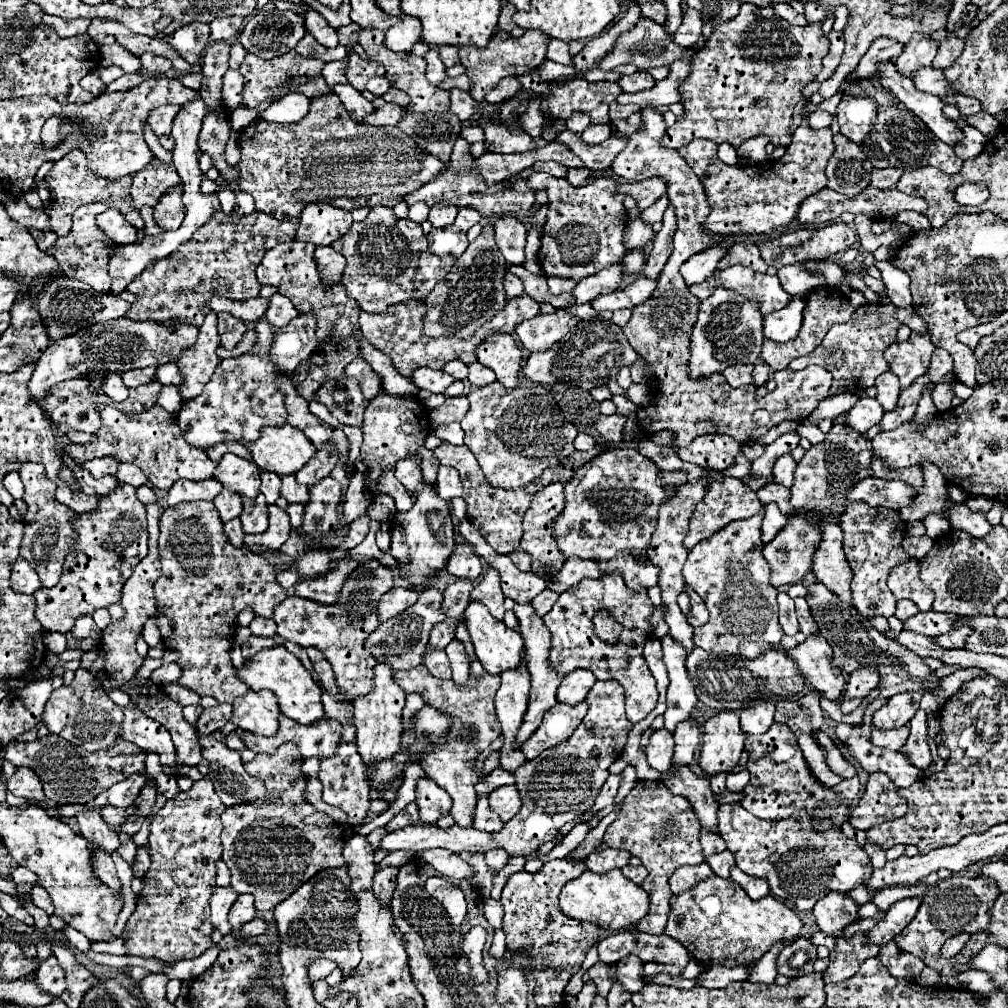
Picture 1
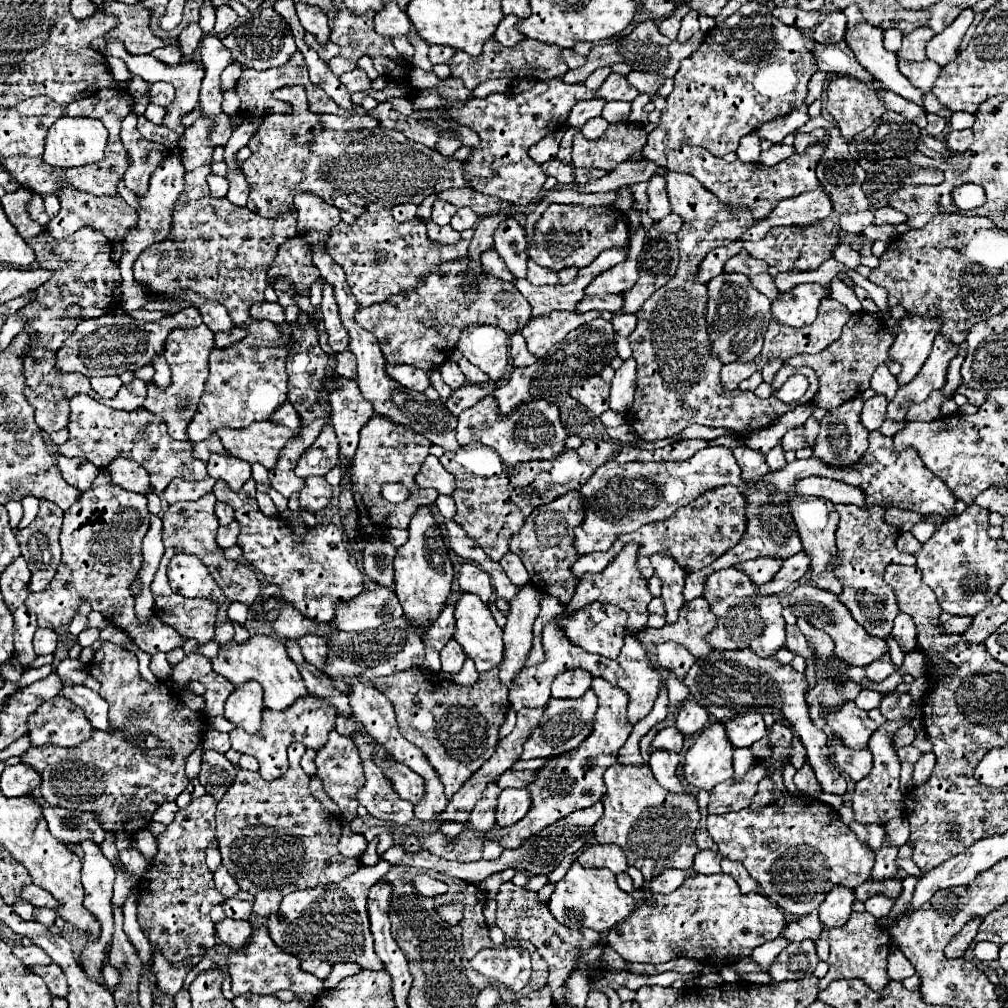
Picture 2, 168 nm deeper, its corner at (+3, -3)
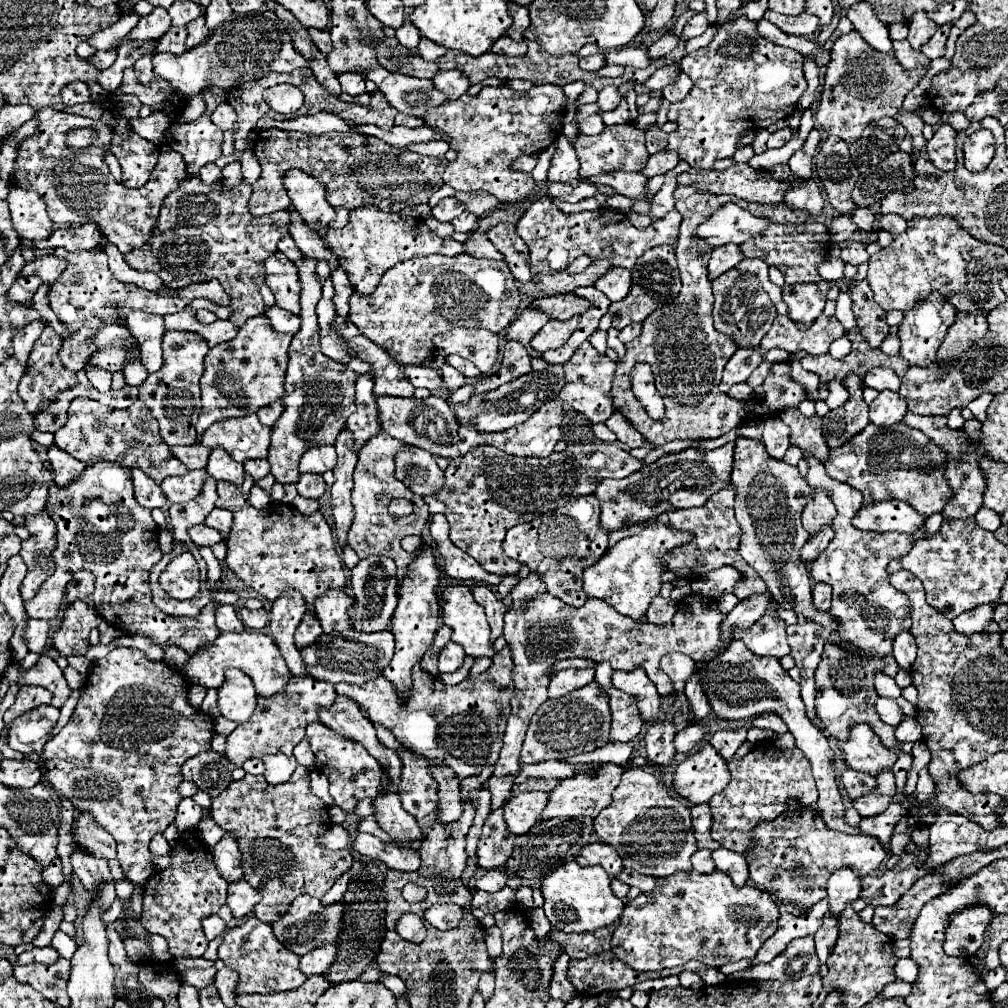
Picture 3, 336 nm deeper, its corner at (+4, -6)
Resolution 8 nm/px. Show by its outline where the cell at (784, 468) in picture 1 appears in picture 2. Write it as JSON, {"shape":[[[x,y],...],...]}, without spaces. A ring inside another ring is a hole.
{"shape":[[[777,443],[777,445],[765,455],[765,459],[767,459],[767,463],[769,463],[771,469],[783,469],[783,465],[787,465],[787,463],[785,463],[785,451],[783,451],[781,443]]]}

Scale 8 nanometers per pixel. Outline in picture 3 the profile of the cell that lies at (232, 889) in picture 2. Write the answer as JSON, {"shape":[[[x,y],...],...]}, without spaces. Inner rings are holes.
{"shape":[[[224,834],[222,840],[216,844],[214,852],[214,864],[218,868],[218,874],[222,874],[222,878],[232,884],[234,880],[242,878],[242,868],[240,868],[240,850],[238,844],[234,840],[234,836]]]}

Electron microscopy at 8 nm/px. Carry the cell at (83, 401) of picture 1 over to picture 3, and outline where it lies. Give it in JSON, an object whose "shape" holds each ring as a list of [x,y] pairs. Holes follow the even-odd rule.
{"shape":[[[46,326],[40,334],[40,338],[34,342],[34,348],[30,352],[28,364],[26,364],[26,372],[18,384],[18,394],[26,404],[26,410],[32,414],[34,424],[40,432],[56,432],[58,428],[62,428],[66,424],[66,412],[68,406],[74,398],[78,396],[86,396],[86,398],[94,398],[104,406],[110,408],[128,408],[130,404],[134,404],[138,400],[138,388],[136,386],[124,386],[122,390],[110,390],[108,394],[102,394],[98,390],[92,388],[92,384],[88,382],[84,370],[78,372],[70,372],[62,366],[60,358],[58,358],[58,350],[60,350],[60,336]]]}

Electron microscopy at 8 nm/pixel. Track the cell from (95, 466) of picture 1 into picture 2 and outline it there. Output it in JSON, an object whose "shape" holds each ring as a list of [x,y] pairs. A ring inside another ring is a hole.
{"shape":[[[115,459],[107,471],[111,473],[111,481],[123,489],[147,495],[151,485],[149,485],[149,475],[147,471],[131,459]]]}

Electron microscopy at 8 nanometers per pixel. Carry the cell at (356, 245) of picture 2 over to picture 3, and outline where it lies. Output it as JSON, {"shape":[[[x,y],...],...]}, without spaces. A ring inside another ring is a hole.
{"shape":[[[366,206],[350,210],[348,224],[340,230],[328,228],[324,240],[338,256],[338,262],[346,270],[354,290],[362,296],[374,292],[382,274],[400,260],[422,258],[430,254],[460,254],[466,248],[464,242],[456,242],[452,238],[438,238],[430,228],[426,228],[422,218],[400,218],[398,214]]]}

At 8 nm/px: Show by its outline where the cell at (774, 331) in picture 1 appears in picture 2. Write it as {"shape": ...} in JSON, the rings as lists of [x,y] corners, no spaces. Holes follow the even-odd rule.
{"shape":[[[817,283],[795,285],[787,293],[779,293],[779,297],[771,305],[773,319],[783,325],[803,327],[817,319],[817,311],[821,301],[829,295],[829,289]]]}

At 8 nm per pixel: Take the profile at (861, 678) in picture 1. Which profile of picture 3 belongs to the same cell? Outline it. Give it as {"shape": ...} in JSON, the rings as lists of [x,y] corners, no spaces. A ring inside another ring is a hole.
{"shape":[[[812,456],[804,458],[810,462],[810,470],[806,474],[808,484],[816,488],[826,488],[830,492],[834,506],[838,508],[838,516],[832,522],[834,538],[830,540],[828,548],[820,552],[820,556],[812,562],[810,574],[816,582],[826,582],[834,588],[830,614],[834,614],[842,622],[840,628],[842,640],[860,648],[872,658],[888,656],[892,652],[892,638],[900,630],[908,630],[912,620],[908,596],[890,586],[886,568],[892,560],[900,560],[902,556],[906,556],[914,542],[910,534],[864,532],[854,528],[852,518],[858,514],[858,508],[862,506],[862,494],[850,488],[848,484],[842,484],[826,476],[822,464],[816,458]]]}

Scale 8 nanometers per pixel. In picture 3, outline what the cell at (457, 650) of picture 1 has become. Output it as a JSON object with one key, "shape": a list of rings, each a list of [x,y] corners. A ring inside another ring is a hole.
{"shape":[[[448,642],[438,656],[438,670],[440,672],[456,672],[464,664],[464,648],[456,642]]]}

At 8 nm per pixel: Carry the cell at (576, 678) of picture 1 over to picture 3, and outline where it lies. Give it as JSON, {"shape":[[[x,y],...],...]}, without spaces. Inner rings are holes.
{"shape":[[[586,668],[586,670],[560,670],[558,674],[554,674],[550,678],[550,698],[558,698],[564,696],[568,692],[574,692],[578,688],[584,688],[586,684],[590,684],[594,680],[594,668]]]}

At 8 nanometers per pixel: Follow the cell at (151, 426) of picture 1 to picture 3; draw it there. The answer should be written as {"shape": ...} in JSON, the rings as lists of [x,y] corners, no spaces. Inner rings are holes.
{"shape":[[[72,400],[68,410],[68,422],[54,434],[54,438],[60,450],[78,458],[86,466],[98,462],[114,462],[124,468],[140,468],[156,484],[162,484],[162,480],[168,476],[182,476],[188,472],[186,464],[172,456],[170,448],[158,432],[158,422],[146,412],[142,404],[128,410],[100,410],[96,400]]]}

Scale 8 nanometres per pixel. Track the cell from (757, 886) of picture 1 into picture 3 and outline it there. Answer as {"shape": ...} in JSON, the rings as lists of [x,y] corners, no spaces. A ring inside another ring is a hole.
{"shape":[[[718,848],[712,852],[712,860],[718,870],[730,876],[734,886],[744,886],[748,880],[748,864],[746,858],[738,852],[732,852],[728,848]]]}

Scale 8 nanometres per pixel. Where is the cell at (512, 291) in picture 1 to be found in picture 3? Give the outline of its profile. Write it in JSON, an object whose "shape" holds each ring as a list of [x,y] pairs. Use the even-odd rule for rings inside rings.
{"shape":[[[474,232],[468,240],[466,240],[466,254],[474,256],[474,258],[494,258],[494,260],[504,260],[504,256],[494,248],[494,244],[490,244],[490,240],[478,232]]]}

